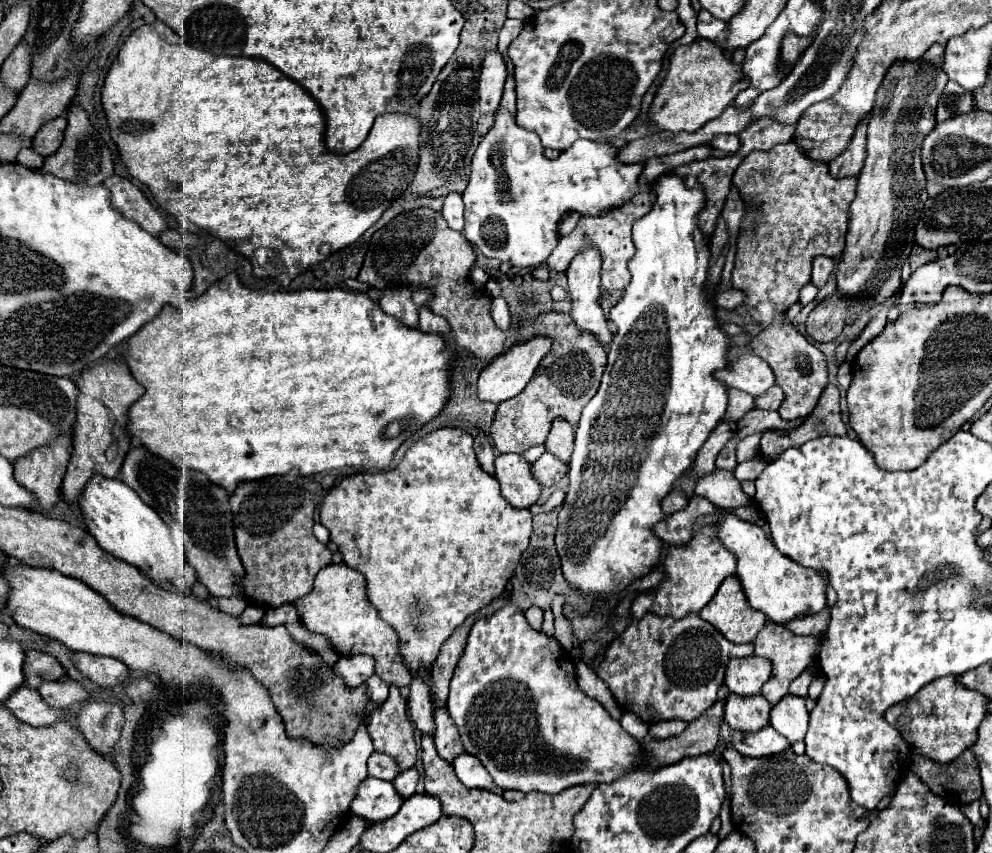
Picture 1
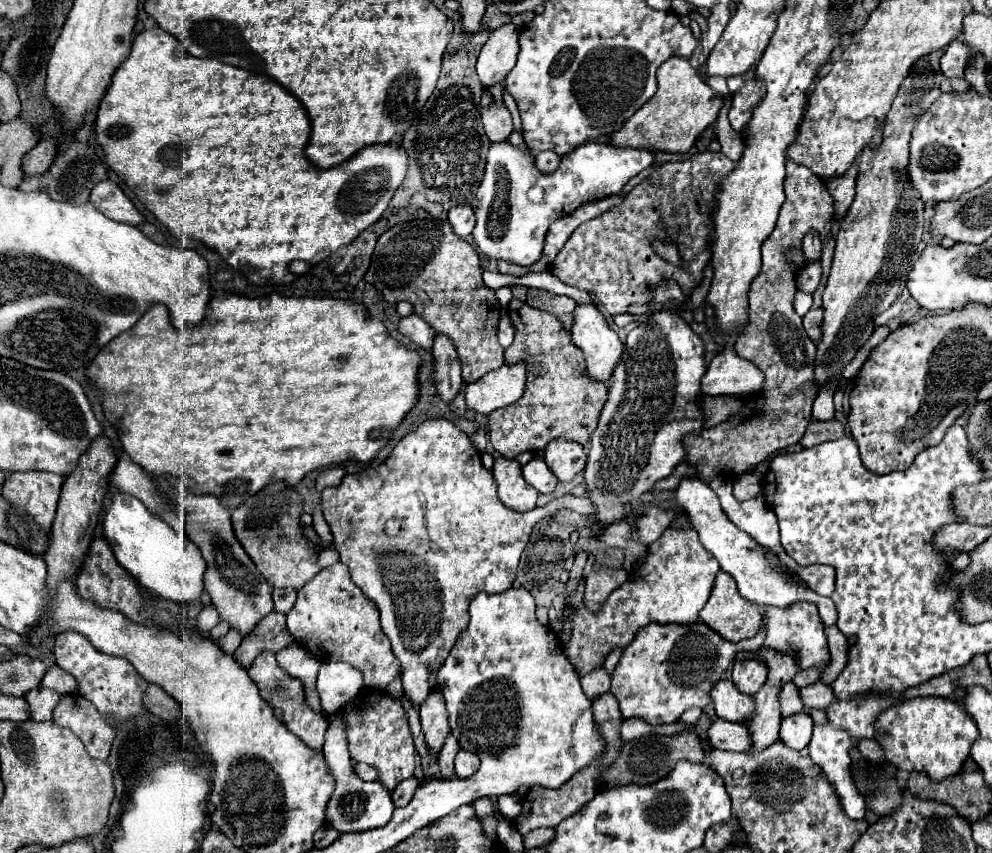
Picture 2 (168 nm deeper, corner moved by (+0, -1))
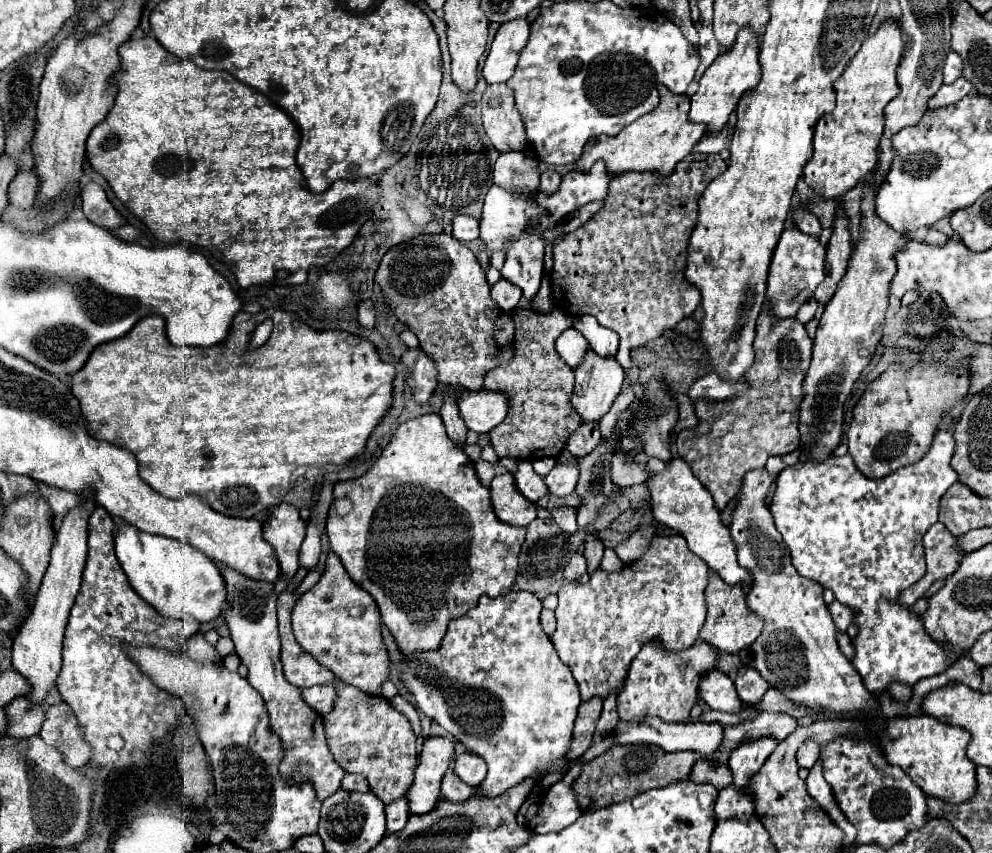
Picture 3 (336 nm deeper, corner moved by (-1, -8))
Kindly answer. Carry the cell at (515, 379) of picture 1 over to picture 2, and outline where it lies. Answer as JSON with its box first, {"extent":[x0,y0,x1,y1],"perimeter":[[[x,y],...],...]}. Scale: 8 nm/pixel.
{"extent":[466,365,524,415],"perimeter":[[[502,365],[500,369],[480,377],[480,381],[466,385],[466,405],[480,415],[490,415],[492,411],[508,407],[516,399],[520,399],[524,385],[524,365]]]}

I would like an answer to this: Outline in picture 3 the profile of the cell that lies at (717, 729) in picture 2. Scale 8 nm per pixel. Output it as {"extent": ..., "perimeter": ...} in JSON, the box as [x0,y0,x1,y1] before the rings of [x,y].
{"extent":[615,718,723,756],"perimeter":[[[647,718],[643,722],[631,722],[631,724],[617,724],[615,726],[615,736],[619,744],[657,744],[665,748],[667,752],[677,752],[677,750],[693,750],[699,756],[713,756],[715,752],[721,750],[723,744],[723,726],[719,722],[681,722],[681,724],[665,724],[663,720],[657,718]]]}

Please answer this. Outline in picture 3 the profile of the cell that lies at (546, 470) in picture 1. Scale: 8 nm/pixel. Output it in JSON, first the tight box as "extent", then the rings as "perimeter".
{"extent":[513,460,549,502],"perimeter":[[[523,460],[513,476],[515,476],[515,484],[519,486],[519,492],[521,492],[527,500],[531,500],[531,502],[537,502],[539,498],[543,498],[543,496],[549,494],[549,490],[545,488],[543,476],[539,476],[539,474],[533,470],[533,466],[531,466],[529,460]]]}

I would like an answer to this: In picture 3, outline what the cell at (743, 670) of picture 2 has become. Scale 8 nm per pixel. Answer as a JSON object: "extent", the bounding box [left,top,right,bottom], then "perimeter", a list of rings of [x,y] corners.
{"extent":[735,666,769,706],"perimeter":[[[743,666],[743,668],[739,668],[739,672],[737,672],[735,688],[737,688],[737,694],[739,694],[739,698],[743,700],[743,704],[755,706],[755,704],[761,702],[761,698],[763,698],[763,694],[767,692],[769,684],[767,684],[767,680],[765,680],[755,668]]]}

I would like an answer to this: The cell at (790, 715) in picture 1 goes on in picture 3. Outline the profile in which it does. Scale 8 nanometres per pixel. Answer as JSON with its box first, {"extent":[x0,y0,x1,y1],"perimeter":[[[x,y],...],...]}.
{"extent":[797,740,821,768],"perimeter":[[[807,740],[805,744],[801,744],[801,748],[797,750],[799,766],[811,768],[815,764],[815,760],[819,758],[819,752],[821,752],[821,746],[817,742],[813,742],[813,740]]]}

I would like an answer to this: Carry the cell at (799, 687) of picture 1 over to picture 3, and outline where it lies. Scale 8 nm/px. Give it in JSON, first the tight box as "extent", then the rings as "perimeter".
{"extent":[721,712,797,752],"perimeter":[[[761,712],[755,720],[747,720],[747,722],[739,722],[735,726],[725,724],[725,744],[721,748],[721,752],[731,752],[733,748],[737,748],[745,738],[759,738],[759,736],[775,736],[777,742],[785,740],[793,730],[797,728],[797,720],[791,718],[789,714],[781,714],[781,712]]]}

